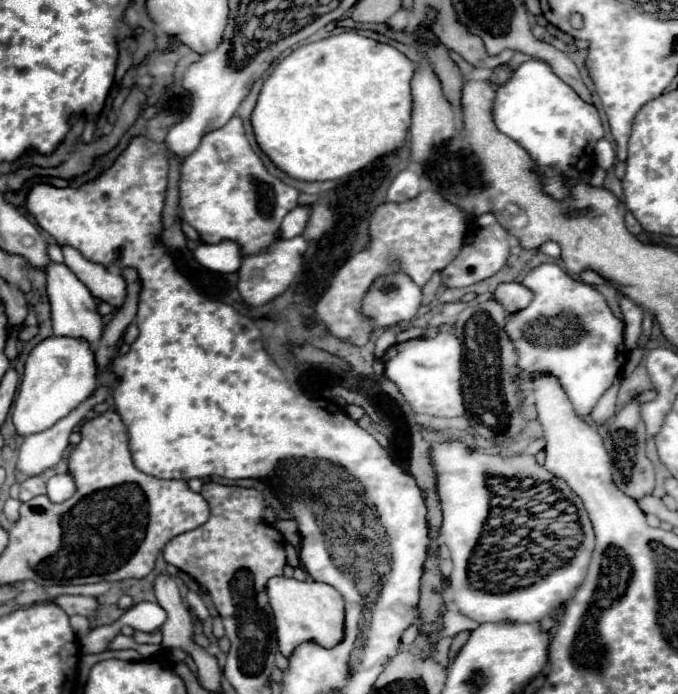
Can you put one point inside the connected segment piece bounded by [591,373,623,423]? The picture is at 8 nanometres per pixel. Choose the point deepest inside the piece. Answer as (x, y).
(605, 408)

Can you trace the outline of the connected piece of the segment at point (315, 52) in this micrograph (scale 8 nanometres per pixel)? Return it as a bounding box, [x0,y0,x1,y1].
[251,31,417,181]

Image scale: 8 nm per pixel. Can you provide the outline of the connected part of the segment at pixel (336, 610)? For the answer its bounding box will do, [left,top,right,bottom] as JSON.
[267,577,345,657]

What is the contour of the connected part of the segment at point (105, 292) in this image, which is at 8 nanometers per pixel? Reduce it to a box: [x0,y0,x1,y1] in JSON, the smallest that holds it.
[63,247,125,307]

